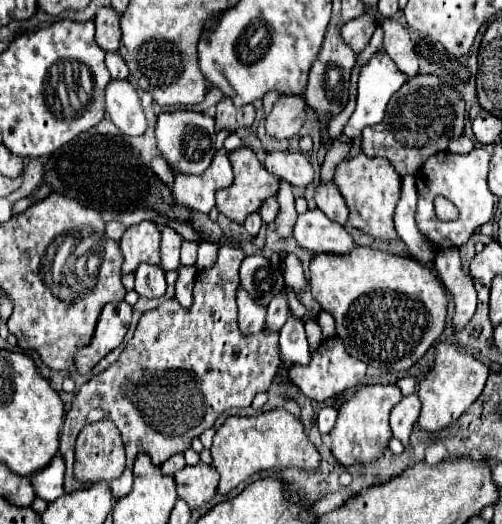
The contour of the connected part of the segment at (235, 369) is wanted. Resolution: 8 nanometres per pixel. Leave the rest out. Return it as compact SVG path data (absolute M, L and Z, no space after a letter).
M220 246L216 264L196 274L194 284L194 302L192 308L182 308L176 298L164 300L158 308L148 310L138 320L134 336L122 350L120 358L110 364L104 372L92 376L82 388L78 390L76 398L72 400L72 408L66 414L64 428L60 434L60 454L66 460L66 474L64 474L64 488L78 490L88 486L86 482L78 482L74 478L74 444L80 430L86 424L92 424L102 418L114 420L116 428L124 438L126 448L126 470L120 478L112 480L112 496L116 500L124 498L132 490L132 464L136 454L144 452L150 456L154 464L166 462L172 454L184 452L190 448L192 438L200 436L206 428L212 428L216 418L228 408L248 408L252 398L260 392L266 392L272 380L278 374L280 358L278 358L278 334L254 334L242 336L236 322L236 290L240 286L238 268L244 260L242 250L232 246Z

